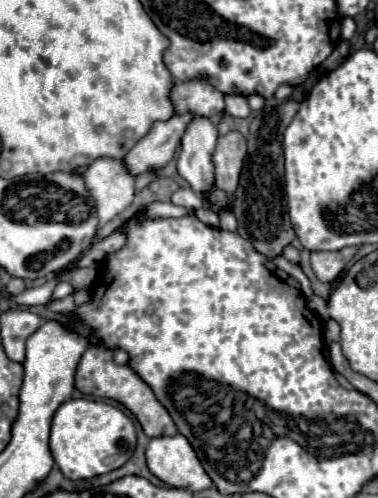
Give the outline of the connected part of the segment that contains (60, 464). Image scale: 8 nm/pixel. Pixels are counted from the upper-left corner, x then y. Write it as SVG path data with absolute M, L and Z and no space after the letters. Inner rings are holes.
M66 400L54 414L50 450L55 466L70 480L84 480L120 468L136 450L136 430L132 420L107 402Z

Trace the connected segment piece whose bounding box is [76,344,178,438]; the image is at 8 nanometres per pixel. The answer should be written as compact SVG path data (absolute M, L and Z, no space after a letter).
M90 344L86 348L86 352L82 354L82 360L80 360L78 370L76 370L76 388L82 394L88 394L88 396L110 398L110 400L116 400L116 402L124 404L138 418L138 422L142 424L142 430L150 438L154 438L154 436L174 436L178 432L174 420L170 418L168 410L156 400L152 388L128 364L124 364L124 366L116 364L114 358L112 358L112 350L106 348L104 344Z

